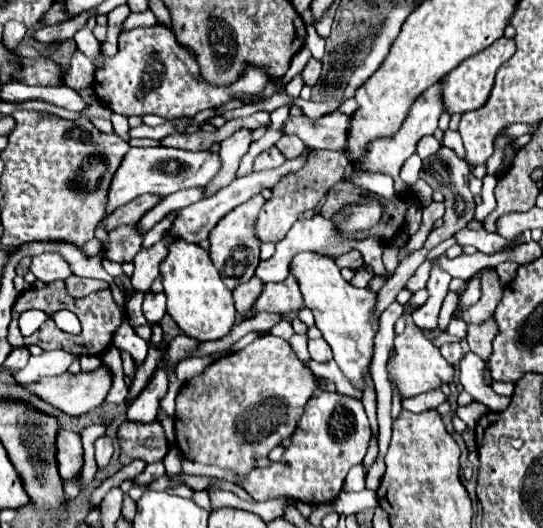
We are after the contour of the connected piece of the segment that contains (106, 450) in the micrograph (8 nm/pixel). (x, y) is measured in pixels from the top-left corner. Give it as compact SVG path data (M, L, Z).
M100 436L94 442L94 446L96 446L96 464L98 464L98 468L106 468L110 458L112 458L112 454L114 454L112 440L108 436Z

